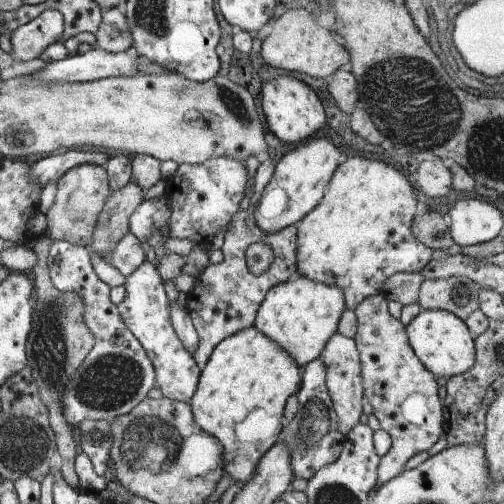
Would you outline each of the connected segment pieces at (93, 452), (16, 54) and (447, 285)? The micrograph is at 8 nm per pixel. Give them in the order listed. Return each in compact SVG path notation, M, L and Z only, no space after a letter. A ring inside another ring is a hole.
M82 420L80 430L80 448L93 464L94 472L100 476L113 470L112 446L115 435L112 434L112 423L102 420Z
M49 8L34 20L13 30L10 34L11 51L8 54L14 61L20 62L41 58L48 46L62 43L64 27L62 13Z
M466 276L424 279L419 288L417 302L424 310L447 310L466 320L480 308L478 292L480 286L476 286Z

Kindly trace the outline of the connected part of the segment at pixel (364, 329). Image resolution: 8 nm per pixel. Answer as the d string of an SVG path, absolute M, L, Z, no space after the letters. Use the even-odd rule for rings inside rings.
M378 293L365 298L356 306L354 314L358 322L355 341L362 359L364 396L372 405L373 414L380 422L382 430L388 432L392 439L390 450L382 457L379 466L380 482L383 485L402 474L412 457L430 450L438 442L438 438L442 436L442 404L438 398L438 384L434 375L423 365L423 361L411 346L406 325L390 315L387 297Z

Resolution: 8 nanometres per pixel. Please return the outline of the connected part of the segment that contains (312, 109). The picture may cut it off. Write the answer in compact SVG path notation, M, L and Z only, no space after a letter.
M288 74L276 76L262 83L261 104L269 130L286 144L304 142L326 124L326 114L316 92L308 83Z

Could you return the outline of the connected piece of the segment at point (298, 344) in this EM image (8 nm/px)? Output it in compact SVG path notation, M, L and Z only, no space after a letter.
M299 274L276 285L259 306L255 326L287 351L299 366L304 367L323 353L327 342L335 336L338 321L346 310L344 292L338 286L314 282Z

